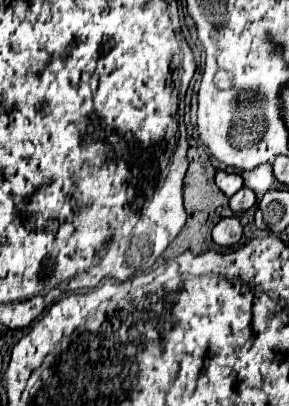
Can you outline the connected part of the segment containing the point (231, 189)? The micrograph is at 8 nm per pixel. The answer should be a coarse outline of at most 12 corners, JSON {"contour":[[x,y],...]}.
{"contour":[[216,172],[216,186],[230,198],[244,186],[236,172]]}

